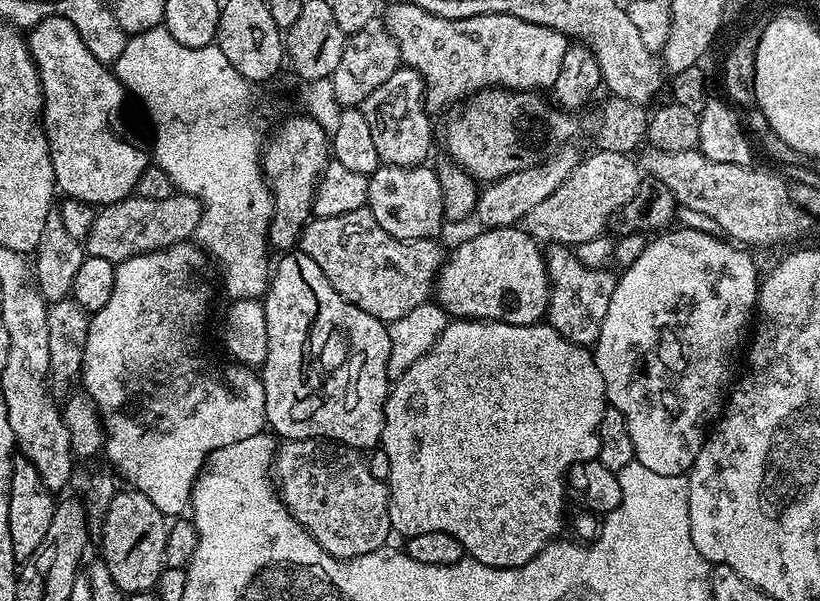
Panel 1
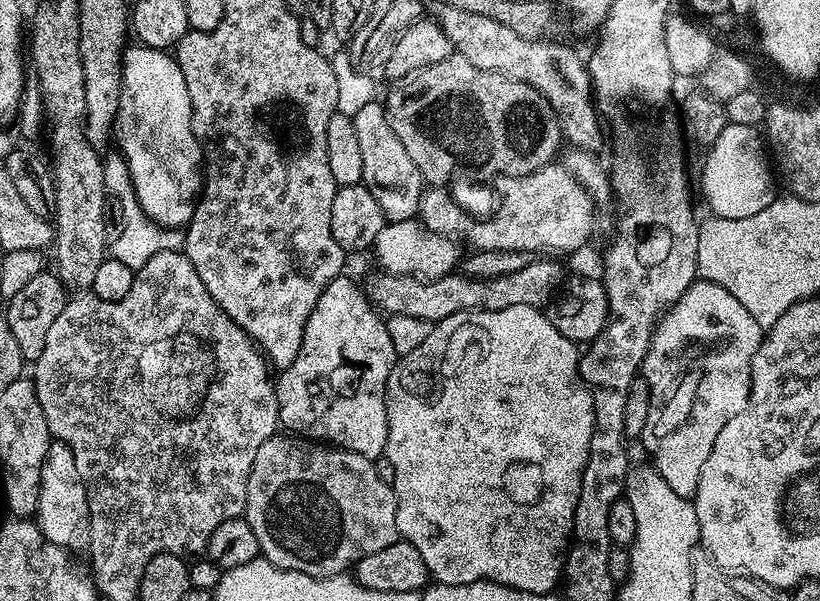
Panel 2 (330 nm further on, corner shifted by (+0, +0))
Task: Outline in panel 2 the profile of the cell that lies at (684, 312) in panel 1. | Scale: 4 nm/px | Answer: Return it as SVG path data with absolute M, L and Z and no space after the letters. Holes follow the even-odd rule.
M697 279L686 290L686 294L682 294L682 298L671 304L668 311L656 321L642 365L642 376L648 381L652 395L642 443L652 455L651 463L656 471L666 478L674 494L695 497L702 466L706 466L706 458L710 458L718 430L722 430L722 426L726 426L726 422L730 422L730 418L734 418L734 414L746 406L752 385L752 355L758 350L761 339L762 330L758 322L750 318L746 306L742 306L734 294L722 290L722 286L709 280Z

